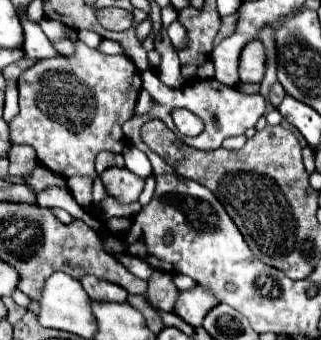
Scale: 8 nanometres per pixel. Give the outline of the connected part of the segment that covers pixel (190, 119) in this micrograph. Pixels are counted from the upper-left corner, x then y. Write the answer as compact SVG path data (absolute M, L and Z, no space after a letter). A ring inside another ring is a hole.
M173 110L171 112L171 118L175 122L175 126L179 128L181 134L185 136L197 136L201 130L203 130L203 122L189 110Z

